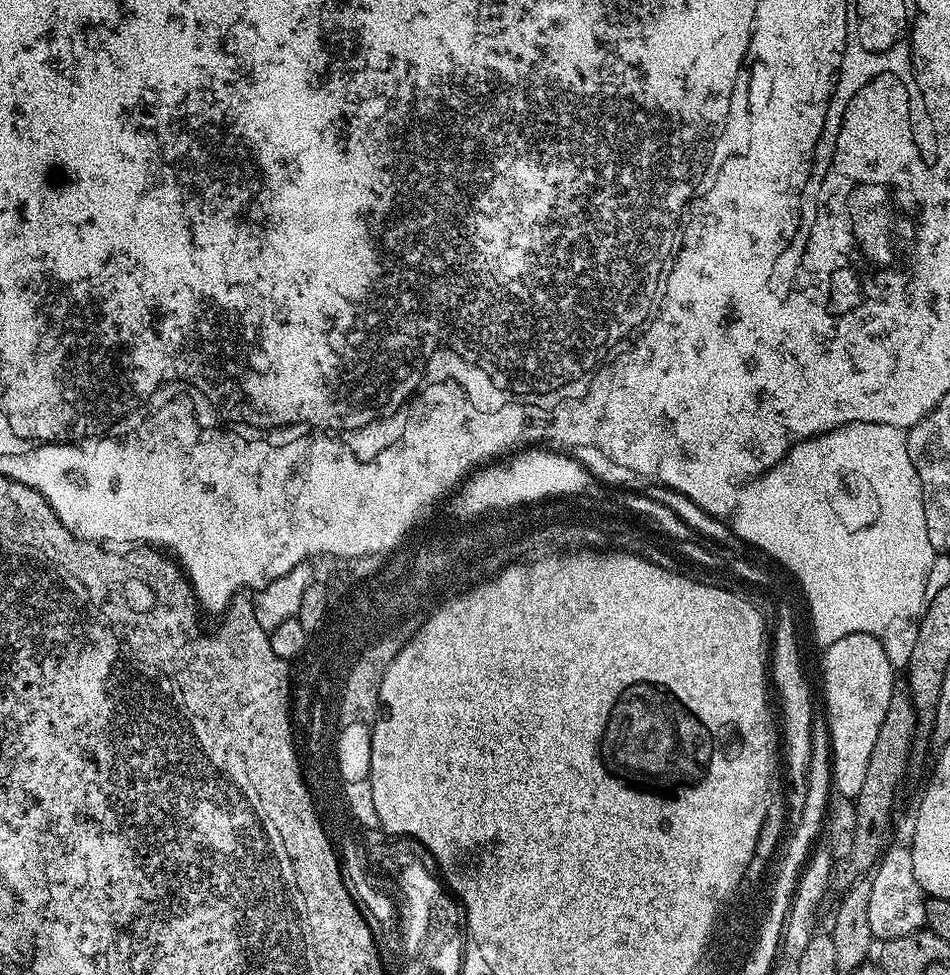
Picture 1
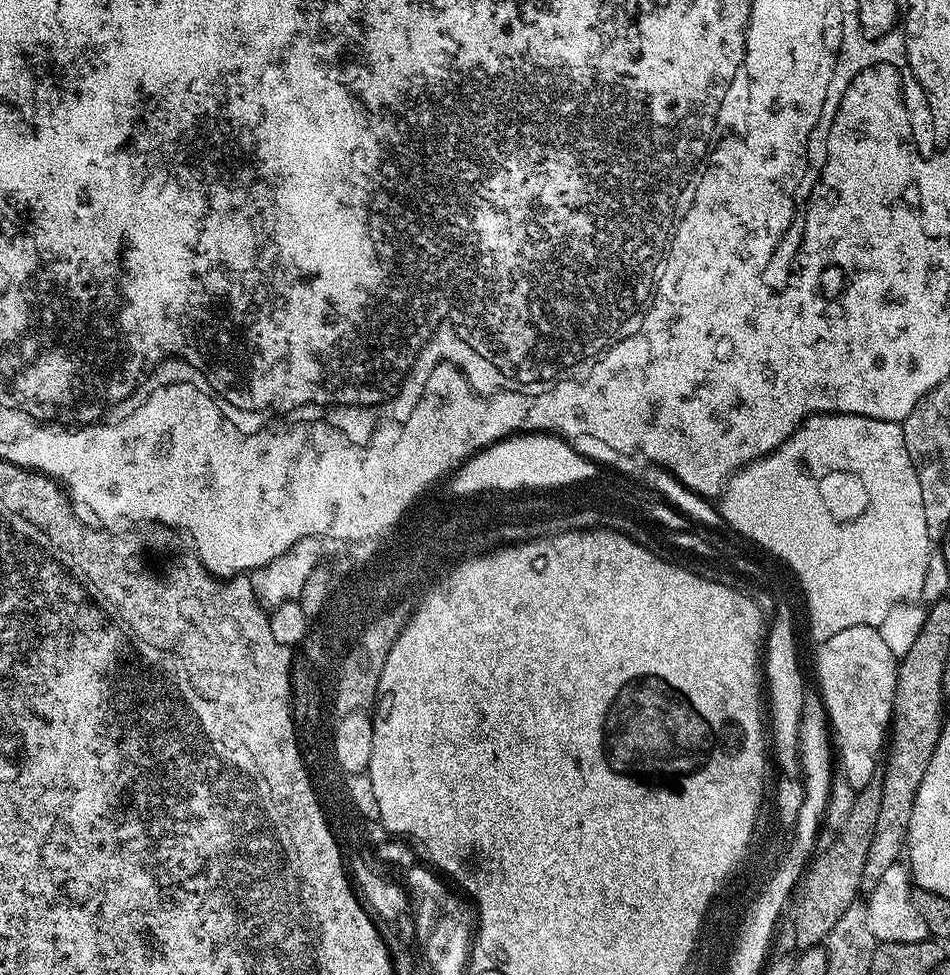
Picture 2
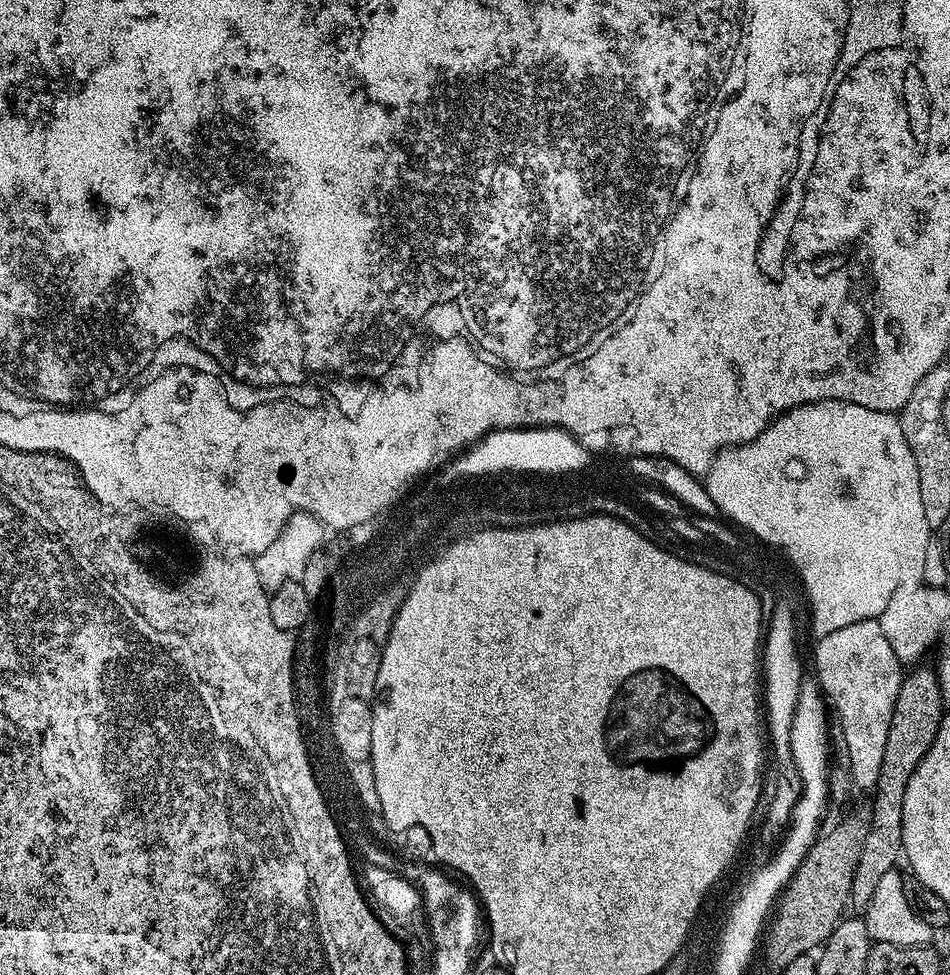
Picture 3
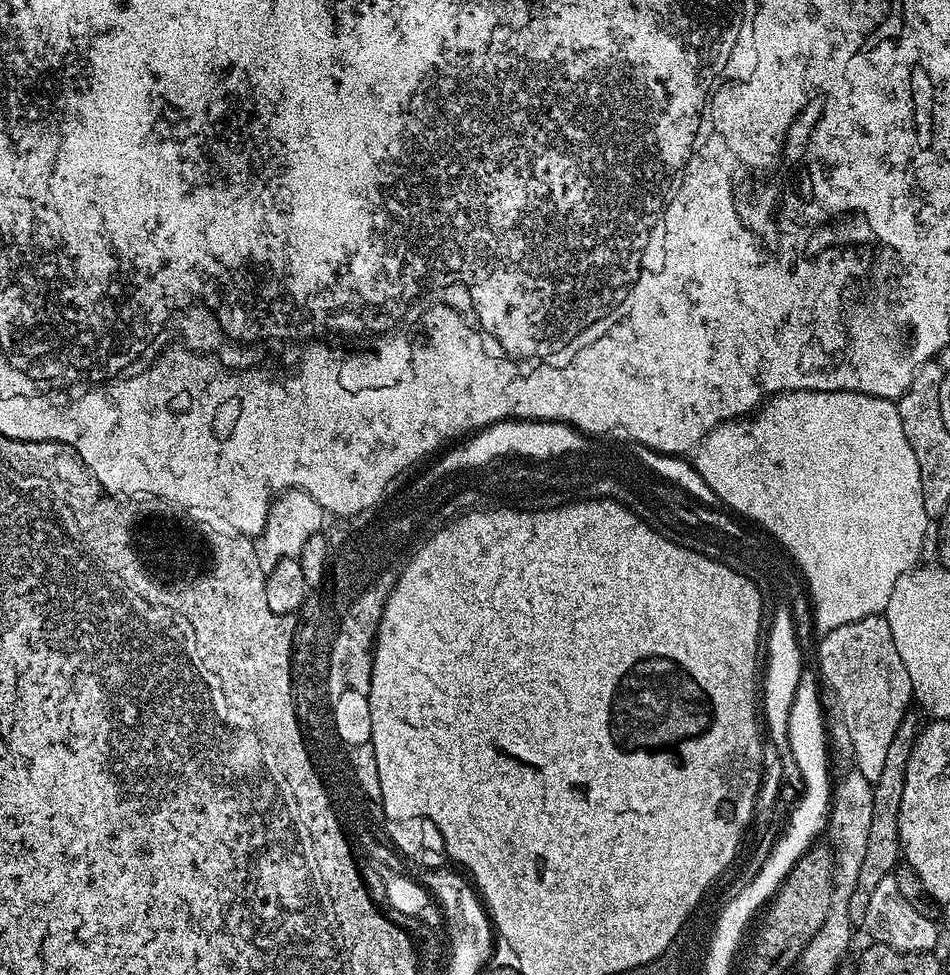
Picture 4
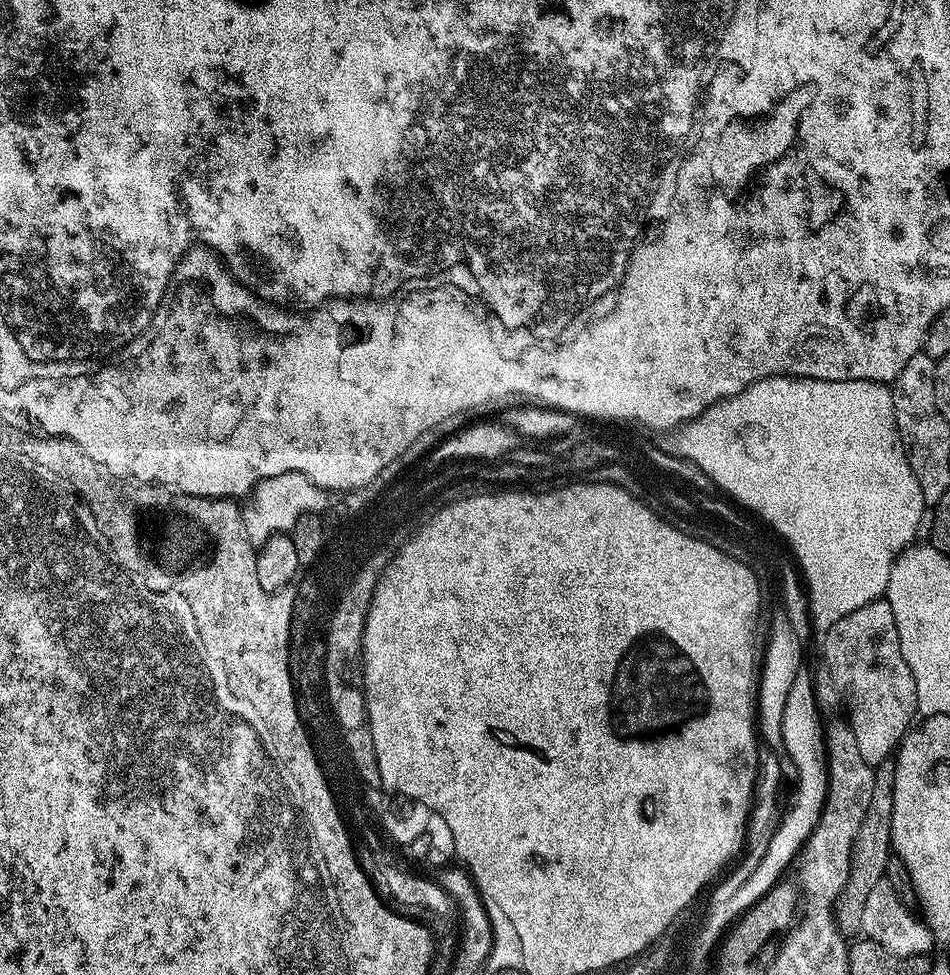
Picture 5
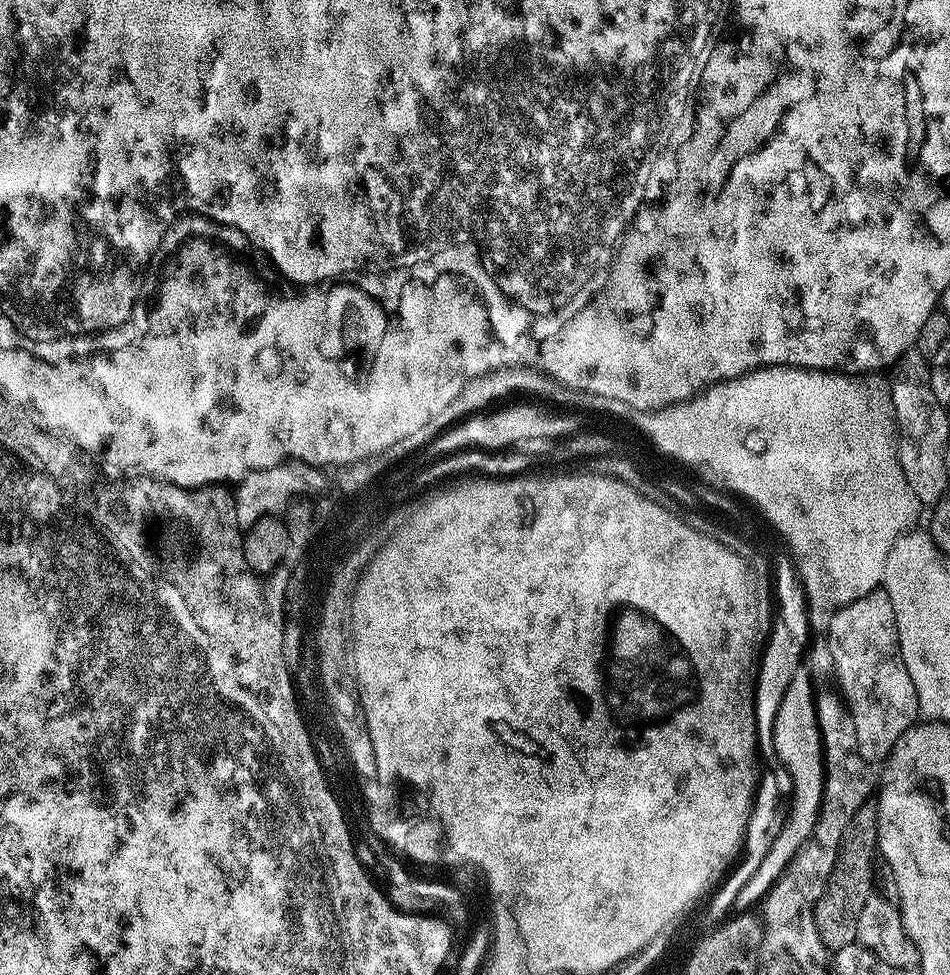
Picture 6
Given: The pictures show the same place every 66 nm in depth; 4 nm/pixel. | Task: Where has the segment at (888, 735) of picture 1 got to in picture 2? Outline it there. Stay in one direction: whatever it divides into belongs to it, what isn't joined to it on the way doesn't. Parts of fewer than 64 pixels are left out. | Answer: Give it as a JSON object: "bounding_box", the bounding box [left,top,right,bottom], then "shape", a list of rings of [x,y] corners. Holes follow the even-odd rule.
{"bounding_box":[796,779,882,950],"shape":[[[879,779],[871,780],[857,791],[854,806],[846,824],[835,835],[832,845],[824,853],[817,855],[814,864],[820,867],[820,905],[800,904],[796,908],[796,944],[803,950],[813,946],[823,945],[828,939],[830,930],[834,930],[838,918],[846,911],[853,900],[861,895],[860,883],[862,870],[866,870],[866,856],[870,854],[870,842],[874,839],[874,828],[878,826],[878,812],[882,807],[882,784]],[[820,856],[820,857],[819,857]],[[817,912],[816,920],[812,915]]]}

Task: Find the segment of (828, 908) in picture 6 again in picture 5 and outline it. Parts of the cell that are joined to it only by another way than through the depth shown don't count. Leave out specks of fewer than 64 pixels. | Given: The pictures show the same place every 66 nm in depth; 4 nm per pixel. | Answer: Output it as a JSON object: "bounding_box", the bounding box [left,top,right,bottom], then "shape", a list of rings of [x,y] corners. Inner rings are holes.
{"bounding_box":[836,762,894,938],"shape":[[[885,762],[875,769],[874,794],[870,797],[870,810],[866,810],[866,818],[862,820],[862,830],[858,830],[856,845],[852,851],[852,869],[846,882],[840,901],[836,903],[836,925],[845,938],[856,938],[861,935],[862,910],[866,907],[866,898],[870,889],[882,879],[889,857],[893,855],[892,835],[890,834],[890,818],[892,817],[892,787],[894,786],[894,767]]]}

